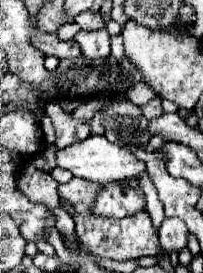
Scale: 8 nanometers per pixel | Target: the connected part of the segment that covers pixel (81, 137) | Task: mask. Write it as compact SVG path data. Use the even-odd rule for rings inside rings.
M45 103L45 113L53 119L53 125L55 125L55 131L57 131L57 139L55 139L55 145L57 149L63 149L71 143L79 143L79 141L85 141L89 137L89 125L81 125L81 123L75 123L71 119L71 113L65 113L59 103Z

